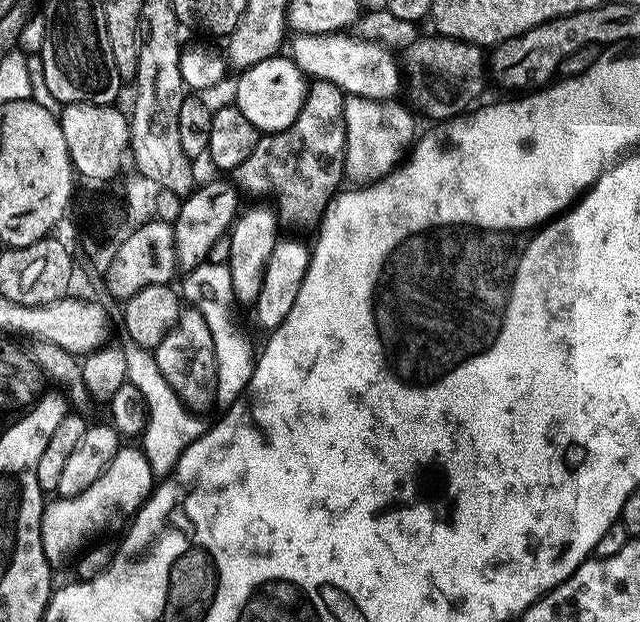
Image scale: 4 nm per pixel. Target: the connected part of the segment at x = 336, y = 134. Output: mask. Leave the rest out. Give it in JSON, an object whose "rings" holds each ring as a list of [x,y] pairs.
{"rings":[[[315,80],[308,87],[307,97],[303,100],[297,118],[284,130],[260,135],[259,141],[253,146],[249,158],[241,162],[237,170],[238,183],[251,192],[267,192],[270,188],[279,191],[277,212],[284,221],[295,220],[302,212],[322,213],[333,194],[340,191],[339,183],[345,180],[345,153],[347,150],[347,135],[345,134],[345,93],[333,82]]]}

